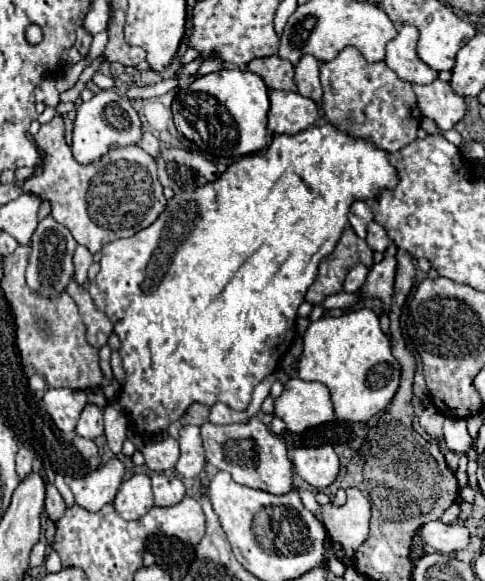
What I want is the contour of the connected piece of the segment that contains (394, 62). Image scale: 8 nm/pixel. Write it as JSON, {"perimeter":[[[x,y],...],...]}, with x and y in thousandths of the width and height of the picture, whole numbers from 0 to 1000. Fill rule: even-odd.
{"perimeter":[[[847,43],[823,46],[823,57],[798,77],[794,108],[806,122],[823,129],[823,136],[860,146],[885,146],[901,136],[901,122],[885,119],[860,98],[860,50]]]}

